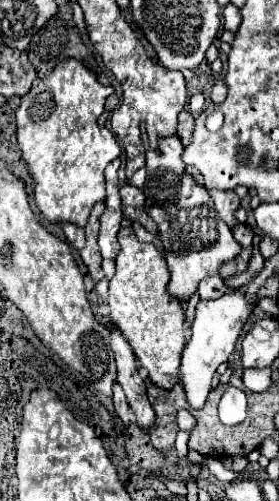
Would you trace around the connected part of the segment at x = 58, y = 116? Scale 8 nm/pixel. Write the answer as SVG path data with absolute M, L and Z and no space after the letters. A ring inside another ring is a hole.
M66 59L58 63L48 77L36 79L36 85L16 111L16 137L28 173L34 179L34 201L50 223L74 223L84 227L98 201L106 199L104 167L120 155L116 137L98 125L104 101L112 87L100 85L92 71L80 61Z

